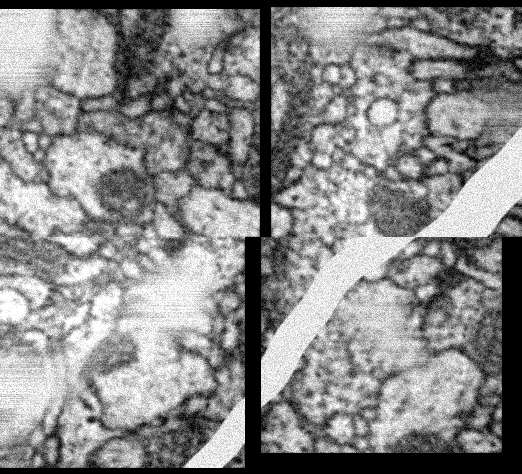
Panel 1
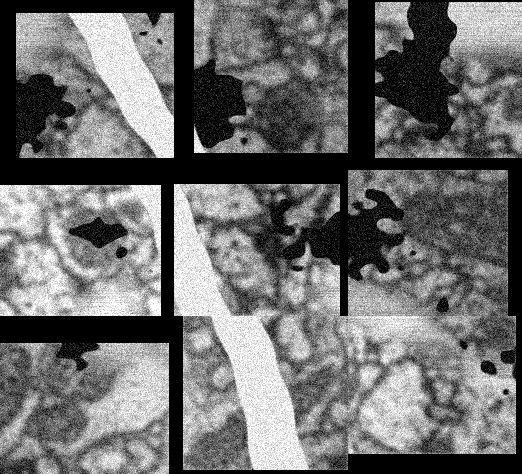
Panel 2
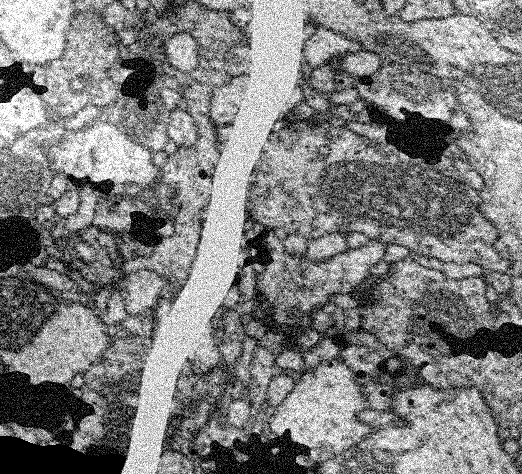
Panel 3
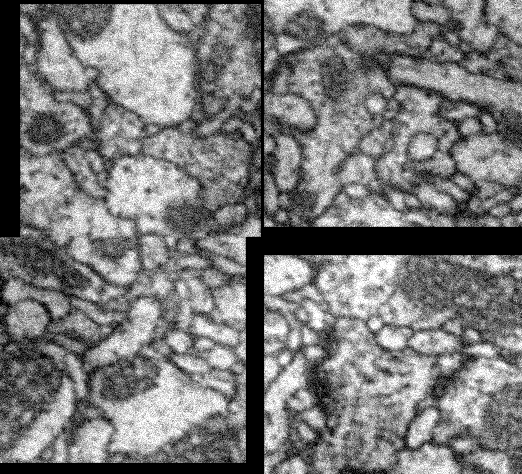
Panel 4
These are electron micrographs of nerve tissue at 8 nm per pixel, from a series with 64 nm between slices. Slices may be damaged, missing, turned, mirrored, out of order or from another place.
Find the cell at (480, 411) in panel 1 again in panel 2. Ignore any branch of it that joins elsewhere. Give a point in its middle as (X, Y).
(443, 391)

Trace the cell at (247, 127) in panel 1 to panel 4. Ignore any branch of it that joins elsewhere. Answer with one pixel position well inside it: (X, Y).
(286, 171)

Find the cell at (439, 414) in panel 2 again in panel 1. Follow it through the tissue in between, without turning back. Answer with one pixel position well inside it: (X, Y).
(480, 444)

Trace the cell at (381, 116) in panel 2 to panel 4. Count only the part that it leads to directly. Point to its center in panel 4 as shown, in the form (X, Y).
(359, 169)

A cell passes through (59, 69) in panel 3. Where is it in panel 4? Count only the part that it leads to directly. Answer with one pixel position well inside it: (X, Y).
(221, 162)

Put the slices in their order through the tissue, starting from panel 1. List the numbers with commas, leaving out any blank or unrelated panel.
1, 4, 3, 2

